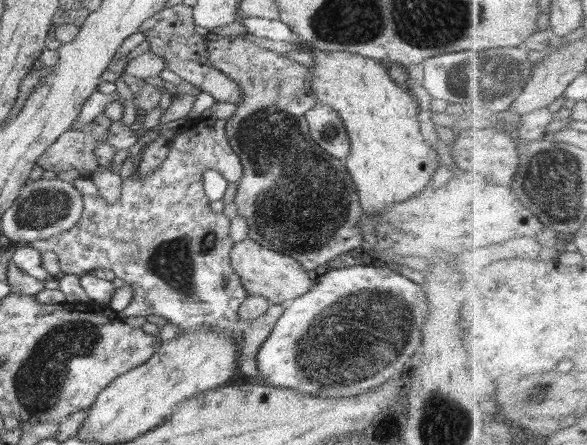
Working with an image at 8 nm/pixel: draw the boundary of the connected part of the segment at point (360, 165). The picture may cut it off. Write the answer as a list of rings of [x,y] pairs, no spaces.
[[[311,50],[311,55],[315,63],[310,68],[311,91],[318,104],[329,105],[343,119],[351,143],[350,153],[343,162],[357,189],[363,213],[380,213],[390,205],[418,195],[430,181],[440,161],[451,159],[440,159],[440,156],[450,156],[446,148],[432,147],[423,139],[418,122],[419,101],[416,97],[394,82],[390,78],[389,69],[379,60],[343,51]]]

